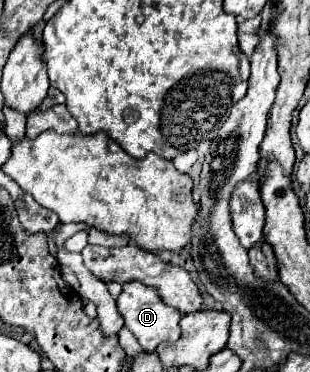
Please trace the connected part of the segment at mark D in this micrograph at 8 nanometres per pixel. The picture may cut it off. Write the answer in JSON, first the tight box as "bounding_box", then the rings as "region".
{"bounding_box":[117,281,181,353],"region":[[[135,281],[123,283],[123,291],[117,297],[117,311],[125,319],[125,327],[139,339],[141,347],[147,353],[153,353],[157,349],[157,345],[161,345],[161,343],[175,343],[181,337],[181,329],[179,329],[181,313],[177,309],[165,305],[159,299],[159,293],[155,291],[155,287],[147,287],[143,283],[135,283]]]}

